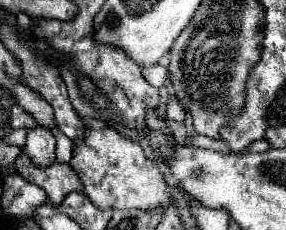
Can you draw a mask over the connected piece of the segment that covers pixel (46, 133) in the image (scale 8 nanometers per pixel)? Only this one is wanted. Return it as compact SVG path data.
M32 128L28 132L28 140L24 146L26 156L30 158L30 162L38 168L46 168L50 164L54 164L54 148L56 148L56 140L52 136L50 130L42 130L42 128Z

